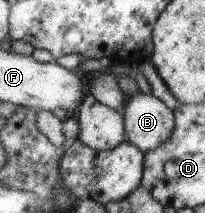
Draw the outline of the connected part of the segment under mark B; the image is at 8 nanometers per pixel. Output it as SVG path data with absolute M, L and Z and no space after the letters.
M137 91L127 97L123 115L128 140L145 154L165 143L175 130L174 111L152 93Z

